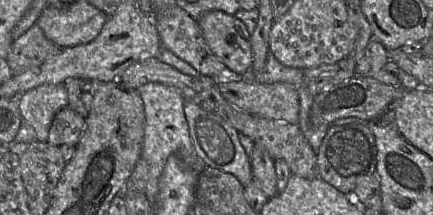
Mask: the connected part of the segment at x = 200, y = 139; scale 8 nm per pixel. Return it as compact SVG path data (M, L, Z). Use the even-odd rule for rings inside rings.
M185 101L184 113L192 145L204 165L231 173L246 187L253 180L253 173L250 157L240 143L240 133L229 122L214 113L204 110L195 103Z

